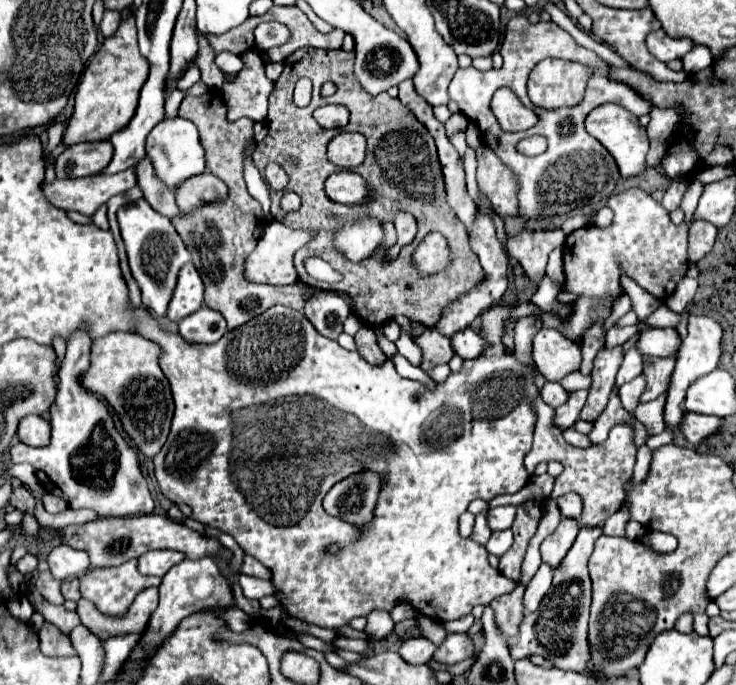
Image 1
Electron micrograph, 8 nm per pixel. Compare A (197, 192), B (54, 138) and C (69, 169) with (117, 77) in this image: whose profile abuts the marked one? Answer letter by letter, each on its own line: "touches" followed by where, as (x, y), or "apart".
A: apart
B: touches (63, 133)
C: touches (87, 141)

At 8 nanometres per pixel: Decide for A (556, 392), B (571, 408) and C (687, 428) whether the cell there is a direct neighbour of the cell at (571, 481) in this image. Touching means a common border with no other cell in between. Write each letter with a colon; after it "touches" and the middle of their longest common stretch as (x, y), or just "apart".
A: touches (546, 403)
B: touches (554, 422)
C: apart

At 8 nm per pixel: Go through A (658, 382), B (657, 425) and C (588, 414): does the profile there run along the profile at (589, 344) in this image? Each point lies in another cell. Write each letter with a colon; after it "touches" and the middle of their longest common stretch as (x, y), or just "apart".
A: apart
B: apart
C: touches (594, 359)

